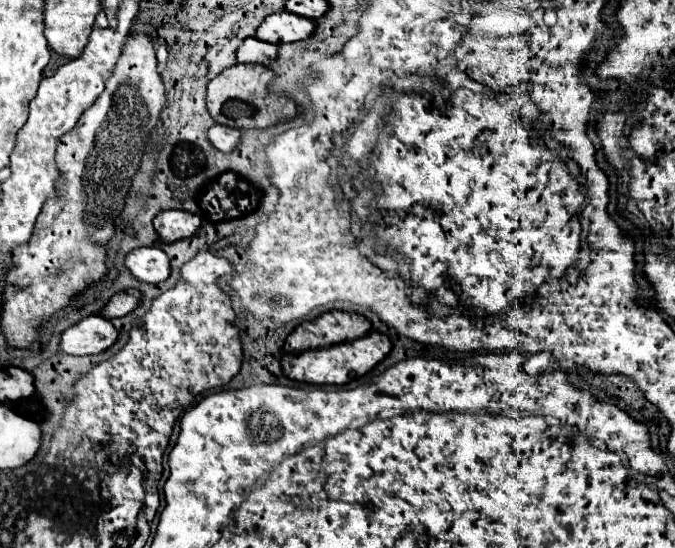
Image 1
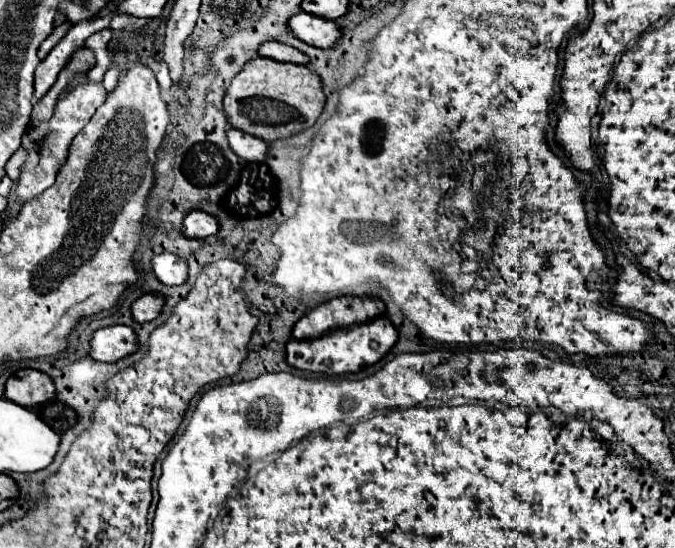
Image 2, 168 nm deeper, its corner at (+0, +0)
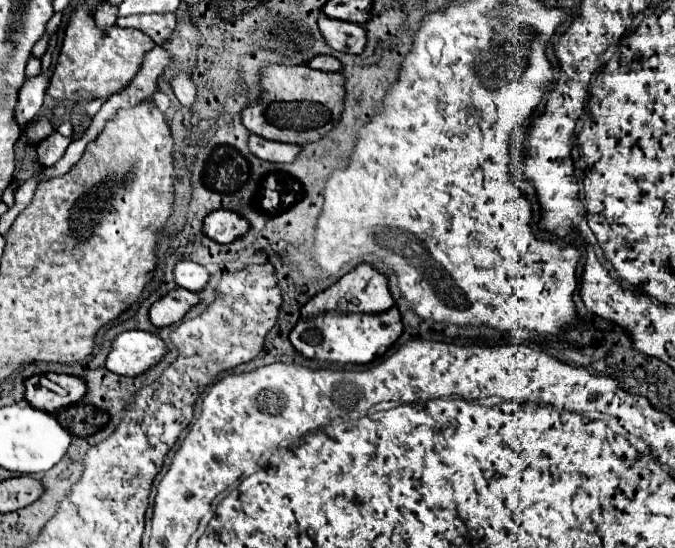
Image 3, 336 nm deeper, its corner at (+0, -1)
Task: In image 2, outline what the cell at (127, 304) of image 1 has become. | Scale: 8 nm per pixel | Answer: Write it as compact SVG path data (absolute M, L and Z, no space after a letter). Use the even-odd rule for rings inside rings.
M146 293L132 305L134 321L148 323L160 315L162 307L164 307L164 295L160 299L160 293Z

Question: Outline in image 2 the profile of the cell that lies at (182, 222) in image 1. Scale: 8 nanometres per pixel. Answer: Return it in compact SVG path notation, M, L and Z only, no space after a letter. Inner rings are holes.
M192 211L184 219L184 235L188 239L206 239L220 229L218 219L206 211Z

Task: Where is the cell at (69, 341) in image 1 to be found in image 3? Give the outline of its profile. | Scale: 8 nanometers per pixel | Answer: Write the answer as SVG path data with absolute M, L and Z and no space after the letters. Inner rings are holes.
M126 330L112 340L106 368L122 376L138 376L166 354L164 342L144 330Z

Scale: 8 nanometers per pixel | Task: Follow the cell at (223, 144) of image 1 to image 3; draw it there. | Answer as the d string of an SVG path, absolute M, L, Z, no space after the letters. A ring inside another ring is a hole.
M250 134L248 148L254 156L258 156L260 160L268 160L268 162L292 162L296 158L296 154L300 152L300 146L296 146L296 144L270 142L270 140L254 136L254 134Z

